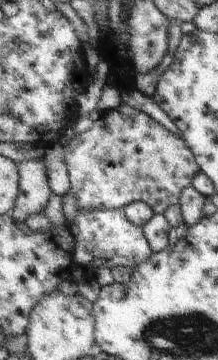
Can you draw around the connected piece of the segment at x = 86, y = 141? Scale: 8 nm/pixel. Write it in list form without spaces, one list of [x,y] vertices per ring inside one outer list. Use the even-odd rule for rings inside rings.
[[[120,104],[116,110],[94,116],[94,126],[88,132],[78,132],[68,146],[64,146],[64,158],[72,178],[72,194],[76,194],[80,210],[124,210],[134,202],[146,202],[154,208],[156,214],[164,214],[170,206],[182,202],[186,188],[194,186],[194,178],[202,172],[198,166],[194,150],[190,150],[186,138],[172,134],[160,122],[156,122],[146,112],[140,112],[132,106]]]

